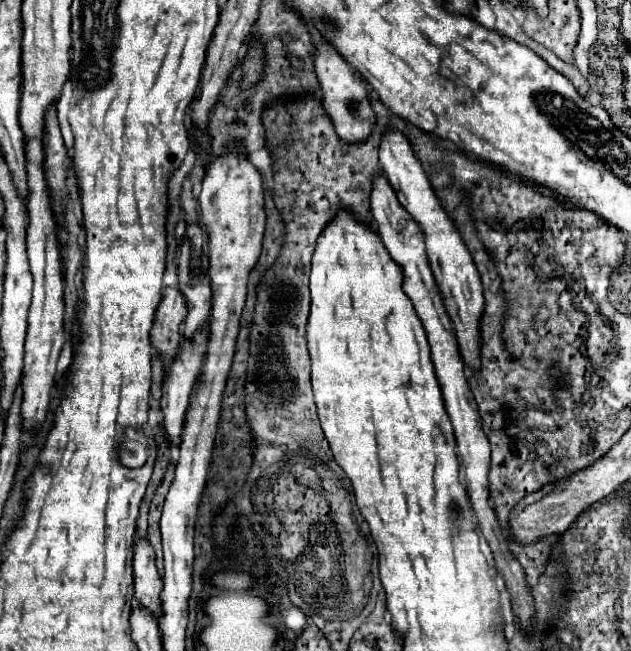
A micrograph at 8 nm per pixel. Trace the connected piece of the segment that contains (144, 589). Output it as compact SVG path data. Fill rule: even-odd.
M146 539L136 541L134 545L134 597L156 619L162 615L162 609L160 609L162 589L164 589L164 583L154 565L152 545Z

